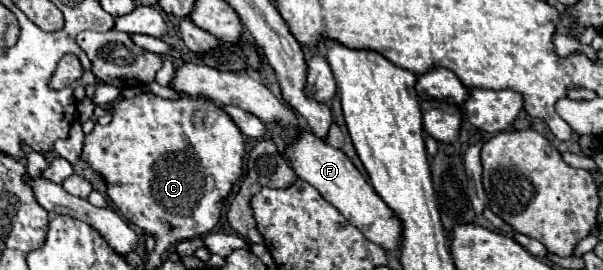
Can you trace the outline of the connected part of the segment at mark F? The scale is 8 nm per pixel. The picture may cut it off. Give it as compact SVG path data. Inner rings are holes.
M302 130L294 144L288 146L286 156L292 162L294 172L298 178L312 184L324 200L336 206L342 216L354 224L370 242L378 244L380 248L394 252L402 244L402 222L390 210L390 206L374 192L374 188L366 182L366 178L356 170L356 166L348 160L342 150L332 148L326 140L314 136L310 130Z

